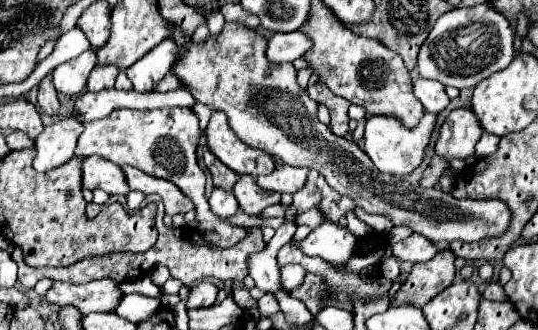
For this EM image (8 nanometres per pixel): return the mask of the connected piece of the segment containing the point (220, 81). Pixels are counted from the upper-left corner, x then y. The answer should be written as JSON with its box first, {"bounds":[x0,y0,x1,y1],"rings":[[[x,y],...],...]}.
{"bounds":[173,23,511,243],"rings":[[[225,23],[223,31],[217,37],[209,37],[205,45],[195,45],[189,37],[185,37],[177,27],[173,27],[173,37],[175,43],[187,45],[189,51],[183,59],[177,61],[173,73],[181,79],[181,83],[193,93],[193,97],[199,103],[209,105],[211,109],[221,109],[227,111],[229,117],[229,127],[243,139],[243,143],[263,149],[265,153],[273,155],[275,159],[281,159],[283,163],[289,163],[293,167],[307,167],[307,169],[317,169],[327,183],[341,195],[351,197],[357,207],[361,207],[367,213],[383,215],[387,217],[395,227],[405,225],[411,227],[413,231],[425,235],[433,243],[451,243],[451,241],[479,241],[485,237],[499,237],[503,231],[507,231],[511,223],[511,211],[507,203],[501,199],[455,199],[451,193],[441,191],[439,187],[423,189],[421,185],[411,185],[403,181],[401,177],[391,177],[387,173],[381,173],[375,169],[371,163],[369,155],[361,151],[361,147],[345,137],[337,137],[327,125],[319,123],[317,119],[317,103],[301,89],[295,81],[295,67],[291,63],[269,63],[265,57],[265,45],[267,39],[259,33],[255,33],[249,27],[243,27],[239,23]]]}

